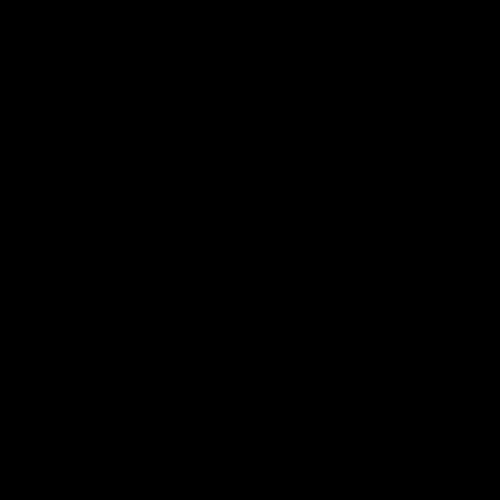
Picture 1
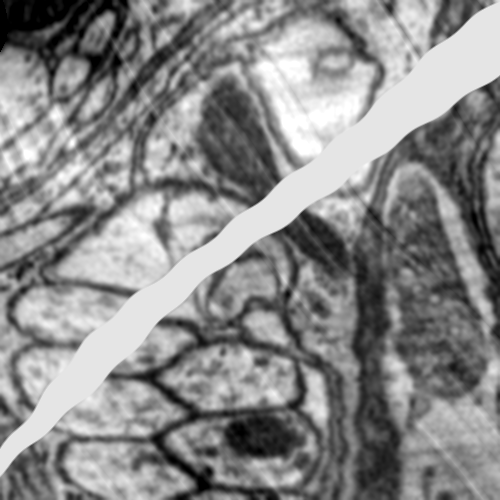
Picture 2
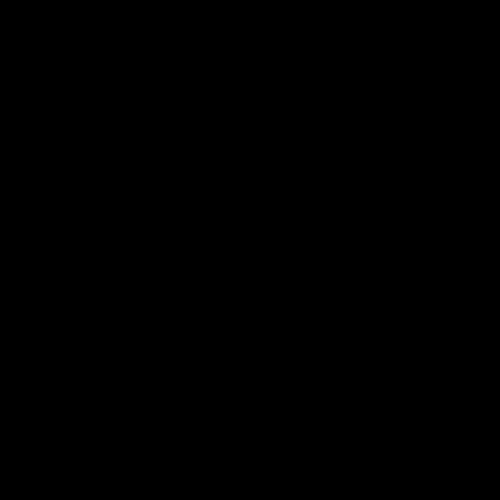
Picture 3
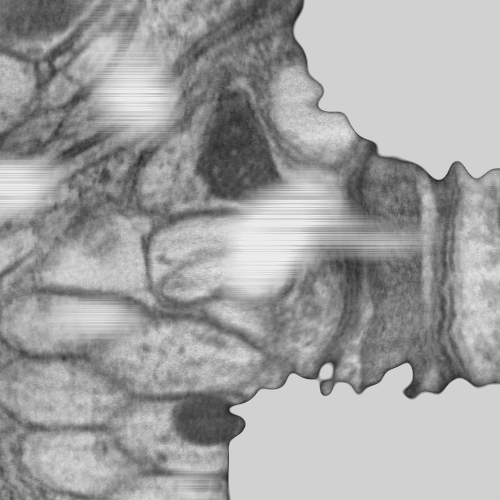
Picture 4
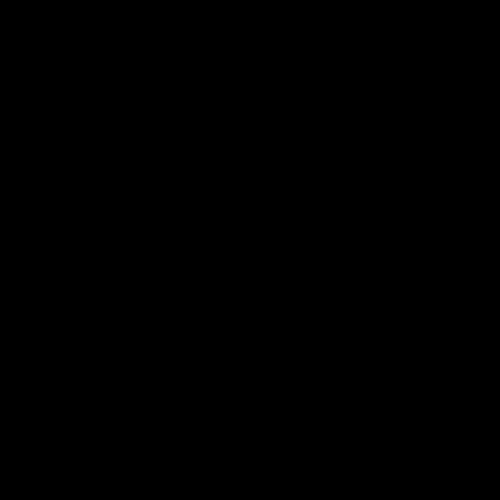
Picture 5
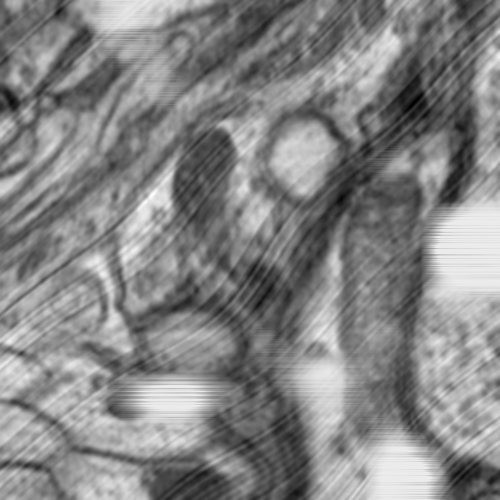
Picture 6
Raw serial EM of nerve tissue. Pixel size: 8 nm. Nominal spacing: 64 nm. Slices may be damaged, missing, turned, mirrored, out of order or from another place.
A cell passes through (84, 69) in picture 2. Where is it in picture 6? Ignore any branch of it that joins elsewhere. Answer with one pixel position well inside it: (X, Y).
(19, 152)

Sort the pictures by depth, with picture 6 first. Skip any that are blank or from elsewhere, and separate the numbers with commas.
6, 4, 2

